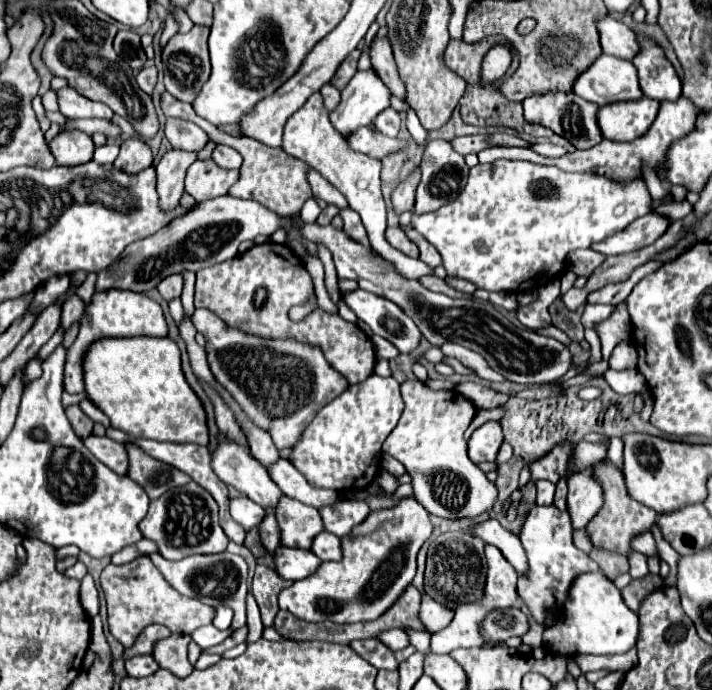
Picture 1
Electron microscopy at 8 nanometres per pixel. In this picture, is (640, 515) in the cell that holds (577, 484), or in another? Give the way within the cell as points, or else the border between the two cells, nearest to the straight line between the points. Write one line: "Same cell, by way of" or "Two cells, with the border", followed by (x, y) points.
Two cells, with the border (586, 528), (590, 520), (602, 509), (605, 500), (603, 486), (595, 477), (594, 466)

